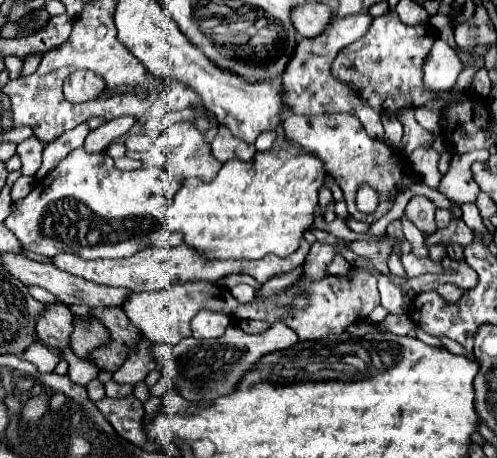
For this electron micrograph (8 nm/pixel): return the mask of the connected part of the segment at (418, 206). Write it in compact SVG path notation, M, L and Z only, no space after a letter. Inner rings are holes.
M413 196L405 208L409 220L421 230L421 232L427 232L427 234L433 234L437 228L435 228L435 204L425 198L425 196Z

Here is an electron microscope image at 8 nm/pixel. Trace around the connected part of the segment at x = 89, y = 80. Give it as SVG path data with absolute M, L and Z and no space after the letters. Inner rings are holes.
M75 70L65 80L63 88L63 94L69 102L87 102L105 90L105 80L101 80L97 74L89 70Z

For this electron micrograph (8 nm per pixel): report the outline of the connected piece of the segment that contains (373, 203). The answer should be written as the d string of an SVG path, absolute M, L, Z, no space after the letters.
M361 186L359 192L357 192L357 206L361 212L373 212L379 204L379 198L377 198L377 192L371 190L369 186Z

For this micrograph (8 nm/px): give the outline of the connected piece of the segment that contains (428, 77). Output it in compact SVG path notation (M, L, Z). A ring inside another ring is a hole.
M437 38L425 60L425 86L431 92L447 92L455 86L457 76L463 70L463 62L447 40Z

